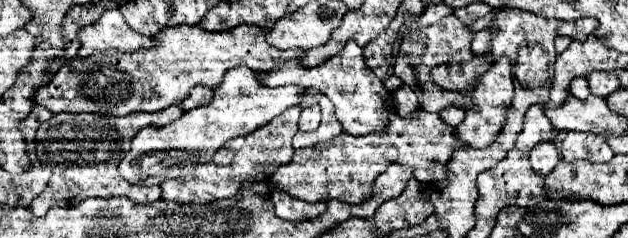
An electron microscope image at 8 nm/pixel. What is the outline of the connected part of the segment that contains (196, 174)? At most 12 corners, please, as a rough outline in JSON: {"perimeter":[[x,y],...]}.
{"perimeter":[[301,105],[225,143],[163,199],[213,203],[293,157]]}

